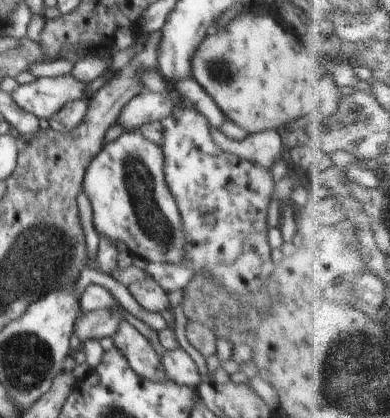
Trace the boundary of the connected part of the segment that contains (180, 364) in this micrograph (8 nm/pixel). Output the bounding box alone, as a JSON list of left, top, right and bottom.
[162,347,203,389]

